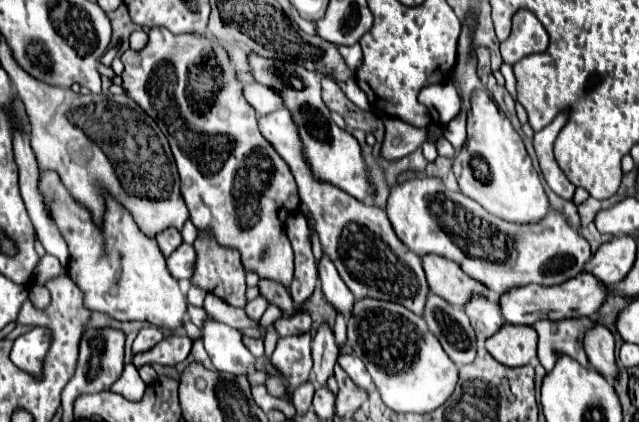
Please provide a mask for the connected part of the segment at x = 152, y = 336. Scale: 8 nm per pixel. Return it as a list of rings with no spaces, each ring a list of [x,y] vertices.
[[[142,328],[142,330],[138,332],[134,344],[132,344],[132,350],[134,350],[134,354],[138,354],[138,352],[148,352],[148,350],[152,350],[152,346],[156,346],[162,338],[164,338],[164,336],[162,336],[162,332],[160,332],[158,328]]]

